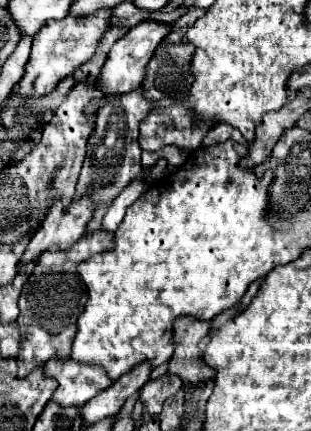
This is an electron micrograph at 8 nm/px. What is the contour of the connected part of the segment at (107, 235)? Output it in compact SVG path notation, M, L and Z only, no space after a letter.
M93 231L91 235L85 235L77 241L77 245L73 245L73 249L67 249L65 253L61 253L61 249L49 249L49 253L43 253L39 257L39 263L35 265L33 273L29 275L27 283L21 291L21 297L19 297L19 327L21 327L21 349L23 353L19 353L19 377L27 377L35 367L39 365L45 365L53 353L61 353L61 355L69 355L69 349L71 349L71 343L73 343L73 333L77 333L77 317L81 313L81 309L85 309L85 283L81 281L81 277L77 277L77 263L73 261L85 261L89 259L93 253L97 251L105 251L105 249L113 249L113 233L111 231Z

